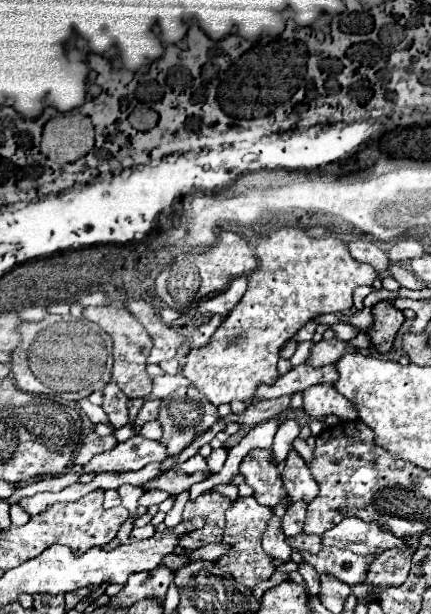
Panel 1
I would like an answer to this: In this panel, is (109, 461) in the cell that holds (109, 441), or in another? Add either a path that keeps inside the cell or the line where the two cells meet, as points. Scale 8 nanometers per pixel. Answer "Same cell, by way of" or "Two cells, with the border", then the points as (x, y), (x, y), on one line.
Two cells, with the border (74, 464), (86, 465), (95, 455), (114, 449), (118, 443)

